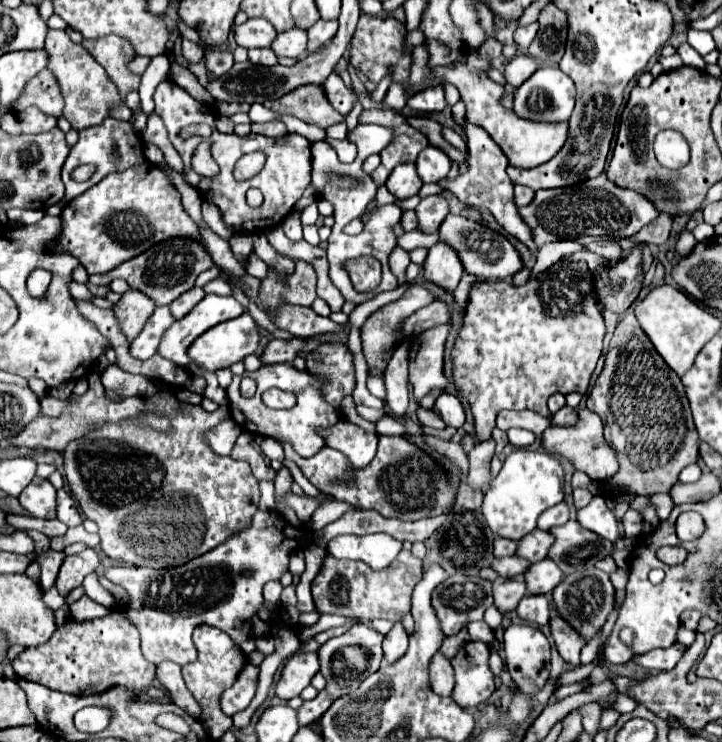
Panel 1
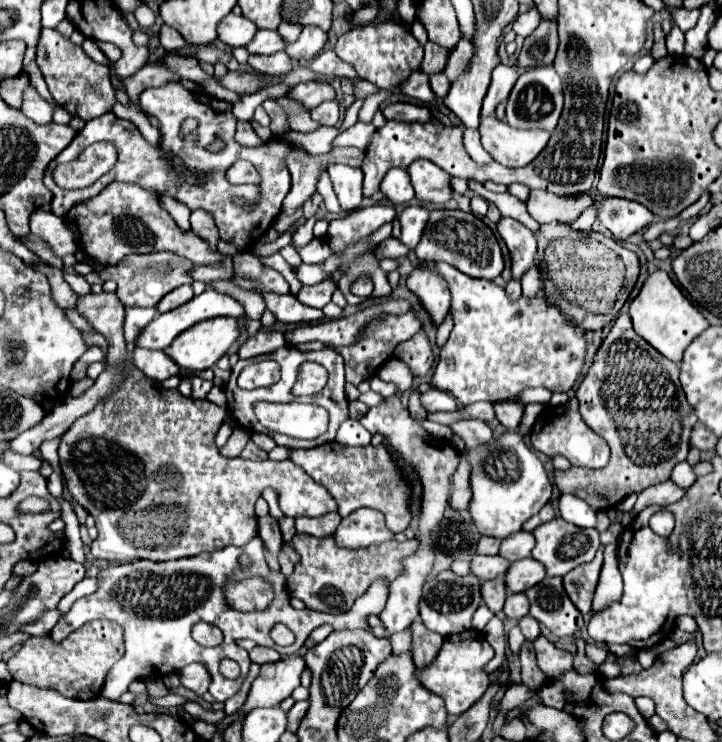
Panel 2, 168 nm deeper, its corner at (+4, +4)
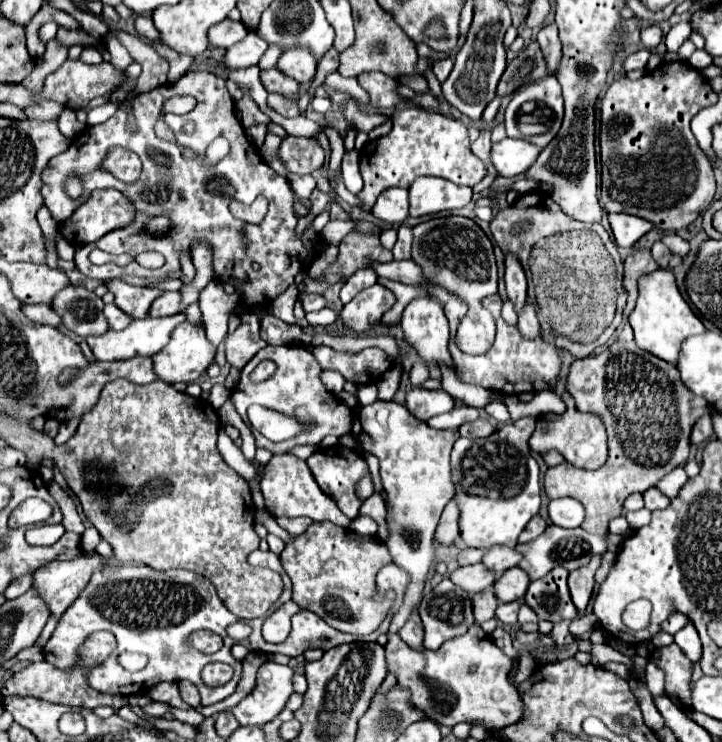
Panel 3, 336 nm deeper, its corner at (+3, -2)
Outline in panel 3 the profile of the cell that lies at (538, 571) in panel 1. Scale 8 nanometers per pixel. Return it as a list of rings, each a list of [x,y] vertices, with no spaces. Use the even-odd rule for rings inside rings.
[[[511,567],[509,571],[505,571],[497,579],[493,589],[495,589],[495,595],[497,595],[499,601],[509,603],[509,601],[521,599],[527,593],[529,583],[531,583],[531,579],[529,579],[529,575],[521,567]]]

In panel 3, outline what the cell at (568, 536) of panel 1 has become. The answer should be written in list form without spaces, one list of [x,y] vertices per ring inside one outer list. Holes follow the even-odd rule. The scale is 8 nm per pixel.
[[[551,523],[545,529],[545,533],[539,535],[537,539],[533,539],[533,541],[529,541],[525,545],[517,545],[517,551],[523,553],[523,559],[519,563],[521,569],[525,569],[529,573],[529,577],[535,581],[535,579],[545,577],[555,567],[563,567],[567,571],[575,571],[575,569],[587,565],[593,555],[605,553],[605,539],[599,537],[599,535],[591,535],[591,533],[587,533],[581,527],[565,529],[565,527],[557,527],[557,525]]]

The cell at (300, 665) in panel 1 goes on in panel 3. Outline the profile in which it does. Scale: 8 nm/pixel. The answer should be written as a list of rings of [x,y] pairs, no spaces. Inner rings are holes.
[[[267,661],[257,673],[255,689],[233,707],[239,725],[265,725],[275,719],[293,693],[293,669]]]

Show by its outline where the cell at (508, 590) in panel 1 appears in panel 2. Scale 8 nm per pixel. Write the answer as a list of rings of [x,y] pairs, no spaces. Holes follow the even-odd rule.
[[[492,579],[492,581],[482,583],[482,601],[492,613],[500,613],[506,601],[504,579]]]

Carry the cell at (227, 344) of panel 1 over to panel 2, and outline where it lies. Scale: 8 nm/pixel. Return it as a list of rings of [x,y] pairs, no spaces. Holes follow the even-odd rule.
[[[216,317],[200,321],[186,329],[184,335],[176,337],[172,347],[164,353],[180,367],[190,371],[210,369],[228,347],[238,339],[238,321],[232,317]]]

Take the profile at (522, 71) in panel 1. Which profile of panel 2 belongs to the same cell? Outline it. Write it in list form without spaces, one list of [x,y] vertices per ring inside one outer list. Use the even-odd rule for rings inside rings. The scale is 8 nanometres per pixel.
[[[498,65],[492,73],[492,83],[486,93],[481,109],[481,118],[490,117],[495,112],[496,107],[508,99],[514,83],[518,79],[518,71],[512,69],[512,65]]]

